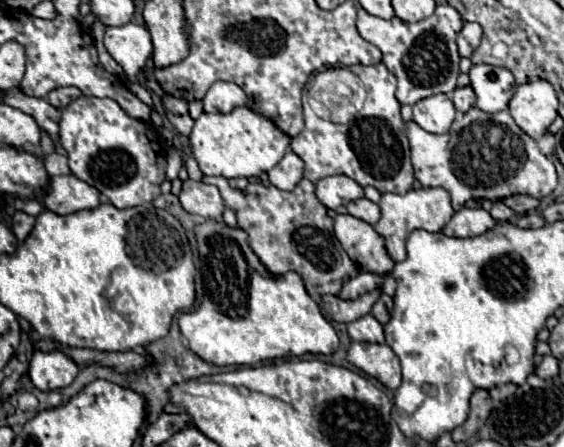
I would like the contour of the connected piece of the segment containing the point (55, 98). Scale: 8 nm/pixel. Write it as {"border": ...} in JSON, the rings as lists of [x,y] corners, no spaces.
{"border":[[[58,87],[58,89],[52,89],[48,93],[48,101],[50,105],[54,107],[62,107],[62,105],[68,105],[74,97],[80,97],[80,89],[78,87]]]}

